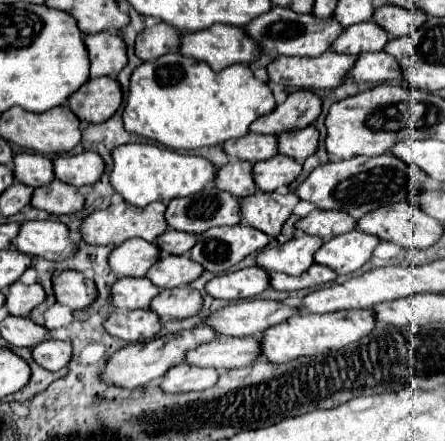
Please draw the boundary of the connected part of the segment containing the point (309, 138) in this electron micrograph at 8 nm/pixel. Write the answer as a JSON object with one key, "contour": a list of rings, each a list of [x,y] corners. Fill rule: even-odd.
{"contour":[[[313,125],[277,135],[279,153],[293,157],[297,163],[303,163],[309,155],[313,155],[317,149],[317,143],[319,143],[319,131]]]}

